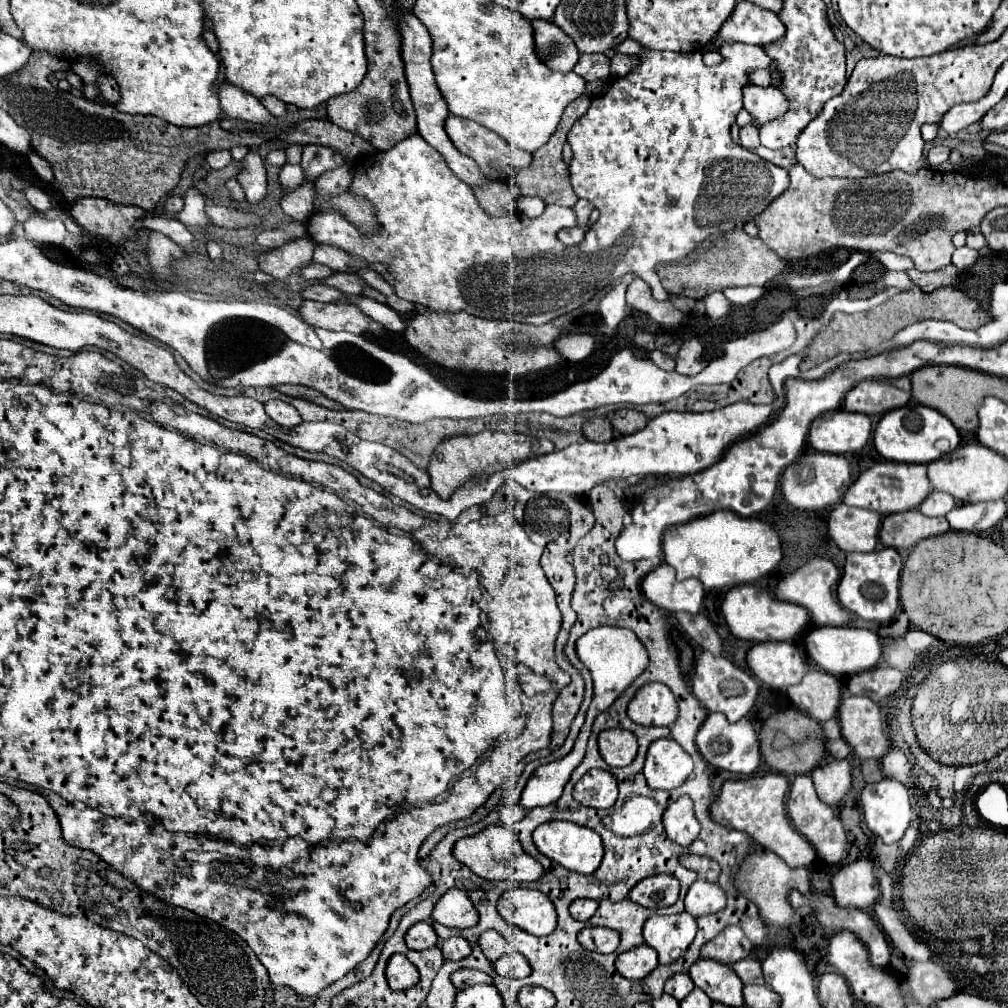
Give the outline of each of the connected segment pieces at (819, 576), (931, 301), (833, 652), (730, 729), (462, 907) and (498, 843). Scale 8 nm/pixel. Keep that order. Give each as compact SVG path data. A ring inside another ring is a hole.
M812 557L808 563L798 567L794 573L786 575L776 585L776 597L780 601L792 601L796 605L806 607L816 625L848 625L850 623L850 613L838 603L838 597L836 597L838 579L840 579L840 573L830 559Z
M914 285L912 289L902 291L896 297L884 301L876 309L854 313L854 315L836 313L832 317L830 325L826 329L822 329L814 337L814 341L808 345L808 355L806 355L802 367L810 367L810 365L816 365L816 363L822 363L822 361L832 359L834 355L838 355L842 351L852 353L852 351L874 349L880 343L892 339L906 325L916 323L916 321L924 321L924 319L948 319L948 321L956 321L956 325L960 325L964 329L976 329L976 327L980 327L980 325L990 321L990 313L984 311L976 299L964 295L956 287L948 285L948 287L940 287L940 289L932 291L932 293L924 293L920 287Z
M816 627L806 637L806 651L810 659L820 665L826 673L832 675L854 675L860 671L868 671L876 667L882 645L880 637L870 629L856 629L856 627Z
M710 713L700 727L696 735L696 745L702 753L702 757L718 769L732 771L732 773L742 773L742 775L752 775L756 767L760 765L760 743L758 735L752 727L752 723L744 717L738 723L730 723L724 713Z
M462 889L446 891L434 905L432 919L446 927L474 927L478 923L478 911Z
M490 825L472 837L462 837L454 845L454 857L470 871L474 871L478 877L490 881L508 879L508 881L530 883L530 881L538 881L544 875L544 867L534 857L524 853L520 839L504 825Z

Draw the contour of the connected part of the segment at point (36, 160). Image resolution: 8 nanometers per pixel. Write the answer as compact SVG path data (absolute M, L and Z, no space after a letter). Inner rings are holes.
M28 151L28 161L30 161L30 165L32 165L32 169L44 179L44 181L52 181L54 179L54 173L52 173L52 167L48 165L48 161L44 159L44 157L40 157L36 151Z

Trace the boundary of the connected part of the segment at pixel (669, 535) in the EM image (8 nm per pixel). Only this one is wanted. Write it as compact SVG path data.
M716 511L688 525L674 525L664 533L666 563L676 569L676 579L696 577L706 589L752 583L768 575L782 559L778 533L760 519L744 519L732 511Z

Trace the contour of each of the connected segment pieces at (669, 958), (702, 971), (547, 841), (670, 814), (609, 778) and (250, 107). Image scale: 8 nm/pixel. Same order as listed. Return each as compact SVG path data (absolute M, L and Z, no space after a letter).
M690 913L652 915L644 923L644 941L656 949L662 965L680 959L696 937L696 919Z
M700 957L688 969L688 973L694 985L706 991L712 1001L718 1001L724 1005L744 1005L744 995L742 995L744 985L740 977L736 977L732 967Z
M550 821L550 823L542 823L534 831L534 845L548 859L560 863L562 867L566 867L570 871L582 873L582 875L594 873L598 869L600 861L602 861L602 855L604 855L600 835L594 829L582 827L582 825L572 823L572 821Z
M682 795L678 801L668 805L662 823L668 837L682 847L688 847L700 833L700 823L694 817L694 805L688 795Z
M590 769L576 785L574 799L586 807L608 809L618 797L618 781L606 769Z
M232 83L220 85L220 105L224 109L224 119L242 119L258 125L268 125L272 121L272 115L256 97Z

